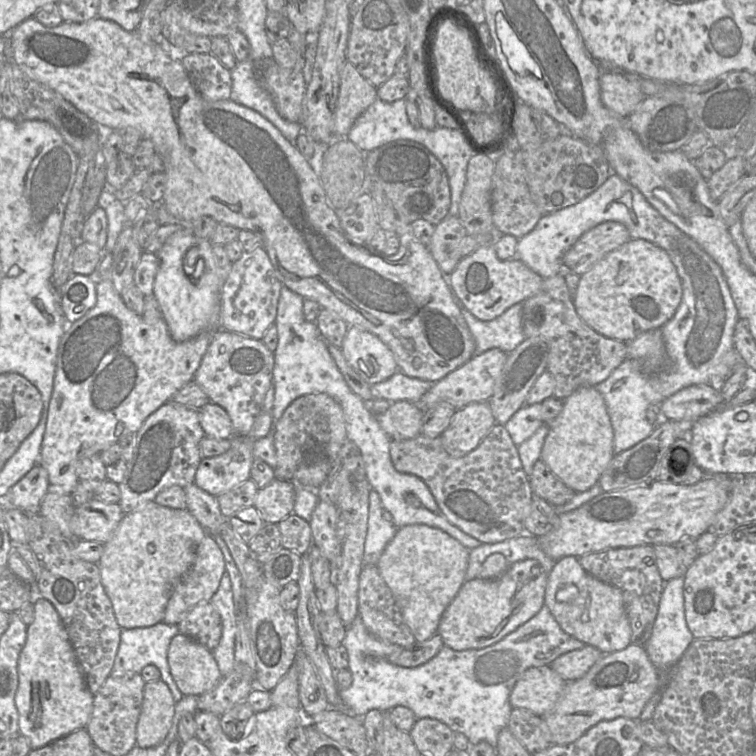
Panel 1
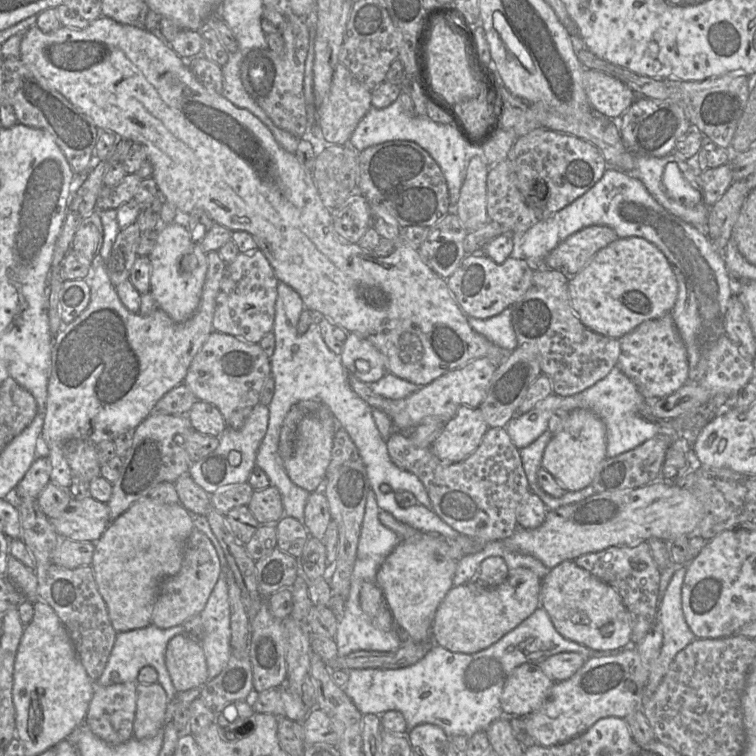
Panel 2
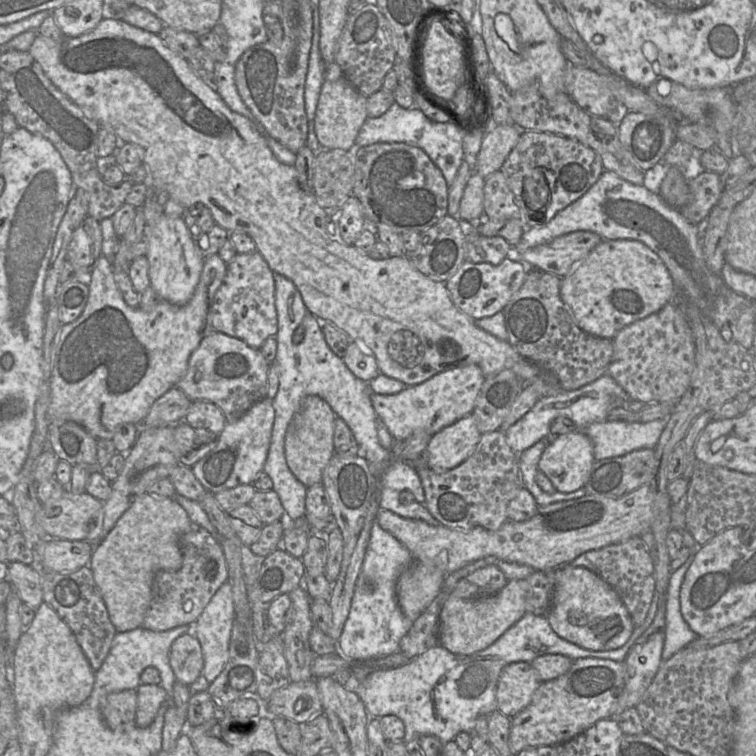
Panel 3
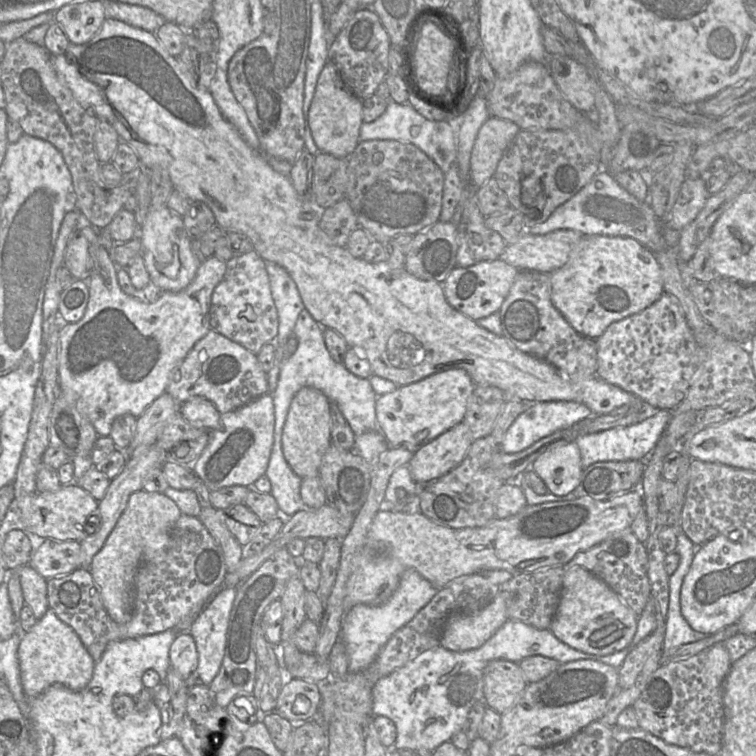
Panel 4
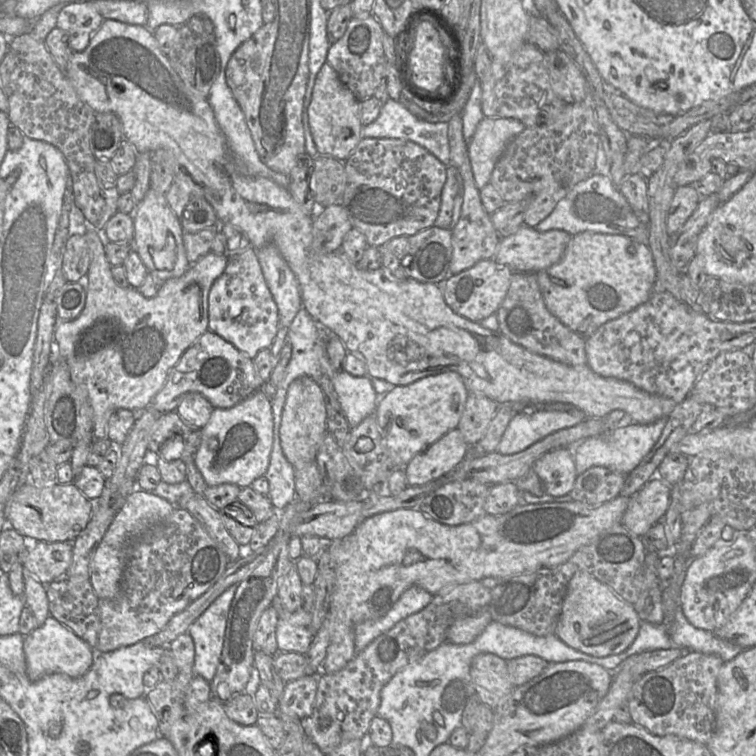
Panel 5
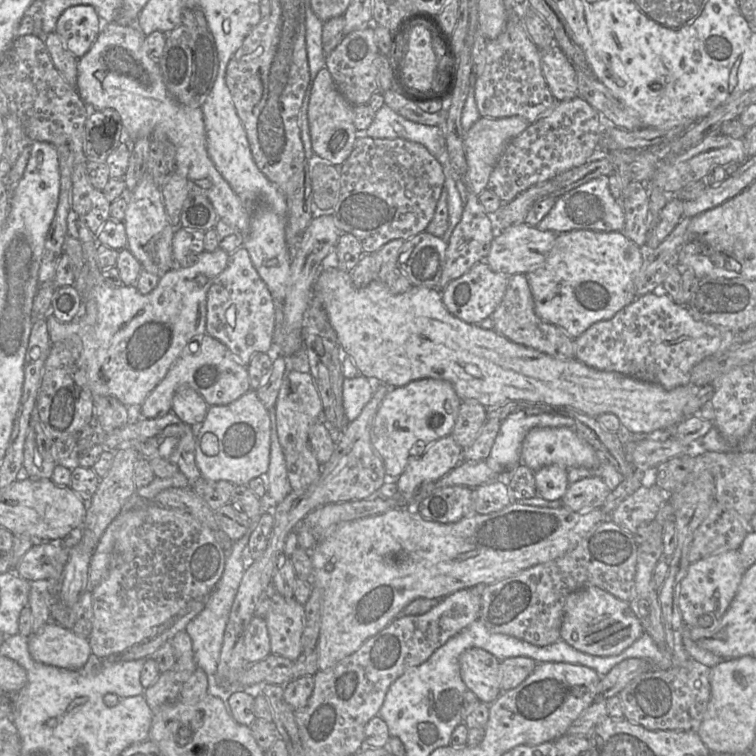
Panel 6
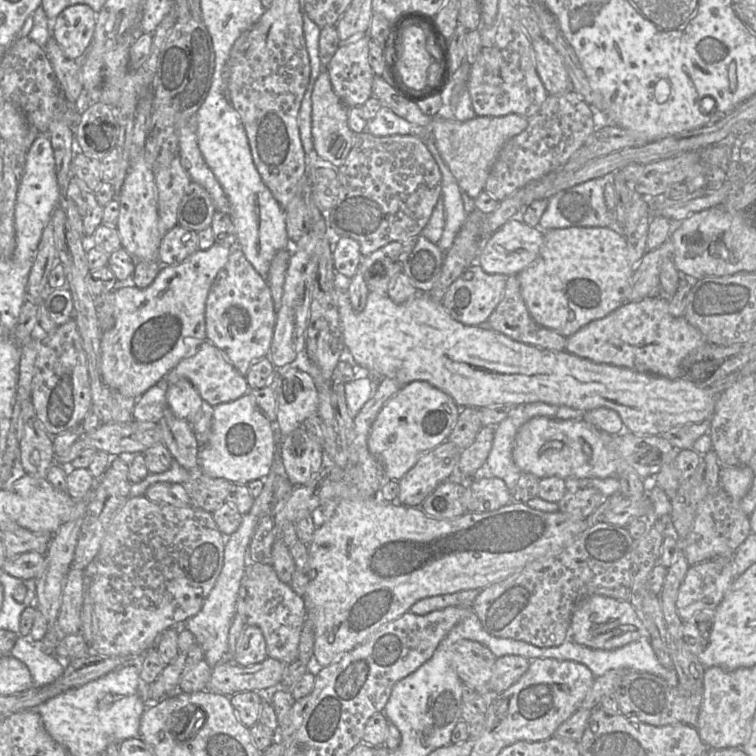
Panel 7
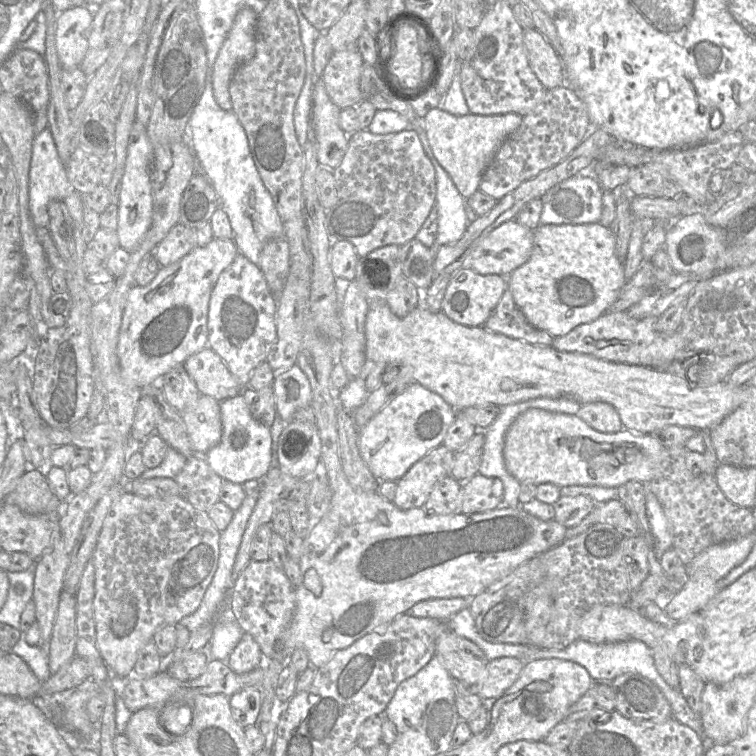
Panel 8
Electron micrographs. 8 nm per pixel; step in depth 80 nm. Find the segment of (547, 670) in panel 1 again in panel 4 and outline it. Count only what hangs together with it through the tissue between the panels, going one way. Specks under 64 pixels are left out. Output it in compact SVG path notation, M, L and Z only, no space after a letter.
M492 660L484 669L484 702L501 714L518 701L526 685L519 662Z

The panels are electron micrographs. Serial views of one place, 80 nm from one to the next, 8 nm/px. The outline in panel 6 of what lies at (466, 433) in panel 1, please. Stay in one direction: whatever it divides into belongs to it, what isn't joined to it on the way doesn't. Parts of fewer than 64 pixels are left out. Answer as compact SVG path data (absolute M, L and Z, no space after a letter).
M449 434L432 443L421 456L412 456L409 458L407 466L397 479L398 493L410 503L408 509L413 509L416 506L416 502L414 501L415 491L421 485L435 481L450 472L462 461L462 454L463 448Z

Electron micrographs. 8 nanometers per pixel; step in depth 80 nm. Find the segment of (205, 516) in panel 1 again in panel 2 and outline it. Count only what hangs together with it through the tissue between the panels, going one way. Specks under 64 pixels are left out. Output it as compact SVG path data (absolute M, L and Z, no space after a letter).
M184 473L175 481L180 504L188 511L207 516L212 509L211 495L194 482L190 473Z

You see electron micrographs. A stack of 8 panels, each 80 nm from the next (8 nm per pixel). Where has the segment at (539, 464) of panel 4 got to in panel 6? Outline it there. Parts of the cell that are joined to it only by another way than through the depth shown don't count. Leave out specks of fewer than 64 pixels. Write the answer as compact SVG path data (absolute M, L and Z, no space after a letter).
M552 464L535 471L535 482L539 496L546 500L561 499L569 487L568 469Z

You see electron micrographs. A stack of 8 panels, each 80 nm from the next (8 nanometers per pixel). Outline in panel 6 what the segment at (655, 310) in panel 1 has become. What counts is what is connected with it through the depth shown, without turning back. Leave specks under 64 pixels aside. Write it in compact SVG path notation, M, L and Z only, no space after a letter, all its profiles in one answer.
M581 229L558 233L545 262L526 274L535 312L576 339L592 324L612 318L638 297L635 279L642 264L642 248L623 231Z

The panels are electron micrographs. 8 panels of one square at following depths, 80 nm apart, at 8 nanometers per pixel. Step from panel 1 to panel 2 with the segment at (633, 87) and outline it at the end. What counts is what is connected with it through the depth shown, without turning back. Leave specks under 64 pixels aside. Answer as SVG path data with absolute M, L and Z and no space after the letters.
M584 70L583 86L591 107L610 119L621 117L637 97L642 97L637 96L633 90L619 79L597 70Z

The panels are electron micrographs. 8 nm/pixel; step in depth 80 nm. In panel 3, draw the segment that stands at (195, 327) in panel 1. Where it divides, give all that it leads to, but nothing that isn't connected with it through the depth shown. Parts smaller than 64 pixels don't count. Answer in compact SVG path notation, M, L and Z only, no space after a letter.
M162 214L154 224L145 224L144 235L148 238L146 258L149 263L150 286L171 304L187 304L200 280L205 258L198 244L193 241L184 219Z

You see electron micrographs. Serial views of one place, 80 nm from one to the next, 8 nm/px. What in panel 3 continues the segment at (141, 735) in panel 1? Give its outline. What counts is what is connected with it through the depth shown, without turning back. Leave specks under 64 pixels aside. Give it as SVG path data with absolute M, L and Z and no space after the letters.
M142 684L137 690L135 723L140 728L148 727L155 719L160 706L167 700L167 693L160 684Z

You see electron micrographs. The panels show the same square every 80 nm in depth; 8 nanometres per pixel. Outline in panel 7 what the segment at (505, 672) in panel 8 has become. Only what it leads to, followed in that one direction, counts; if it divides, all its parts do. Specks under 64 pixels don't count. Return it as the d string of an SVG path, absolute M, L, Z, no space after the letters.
M505 655L496 659L489 682L491 694L500 694L515 684L528 670L530 660L520 655Z

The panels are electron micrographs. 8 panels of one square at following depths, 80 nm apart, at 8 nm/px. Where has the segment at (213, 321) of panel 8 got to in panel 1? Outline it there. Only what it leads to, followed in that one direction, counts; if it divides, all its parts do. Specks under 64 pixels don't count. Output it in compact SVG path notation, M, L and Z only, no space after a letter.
M263 247L250 252L243 251L241 257L232 263L231 271L222 286L220 328L262 340L268 328L275 324L282 287L283 284Z

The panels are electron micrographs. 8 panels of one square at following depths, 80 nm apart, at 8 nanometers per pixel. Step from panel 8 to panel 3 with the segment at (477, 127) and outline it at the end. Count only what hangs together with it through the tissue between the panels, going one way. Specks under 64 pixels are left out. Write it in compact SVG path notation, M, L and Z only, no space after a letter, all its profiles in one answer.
M490 121L477 155L476 171L486 179L500 170L520 135L521 130L514 124L497 125Z

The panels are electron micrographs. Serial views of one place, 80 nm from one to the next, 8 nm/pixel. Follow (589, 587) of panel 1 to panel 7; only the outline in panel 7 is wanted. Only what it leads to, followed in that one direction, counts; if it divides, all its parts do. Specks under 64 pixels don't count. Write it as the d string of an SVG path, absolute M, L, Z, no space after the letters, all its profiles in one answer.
M592 595L581 600L572 612L569 638L580 645L613 650L643 637L649 639L649 633L629 601Z

